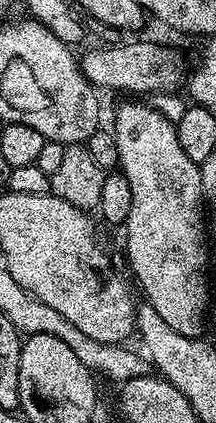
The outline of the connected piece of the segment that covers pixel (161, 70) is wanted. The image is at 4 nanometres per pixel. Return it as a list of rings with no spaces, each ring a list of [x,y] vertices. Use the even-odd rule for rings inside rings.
[[[117,42],[114,46],[93,46],[84,55],[80,55],[81,71],[85,73],[85,79],[94,88],[106,86],[109,90],[126,90],[129,96],[145,96],[141,94],[169,94],[172,90],[182,89],[187,78],[187,66],[185,70],[185,58],[177,50],[169,46],[160,46],[157,42]]]

